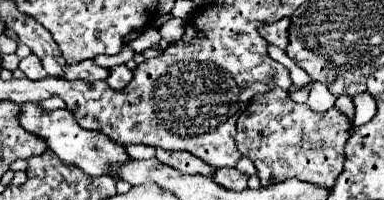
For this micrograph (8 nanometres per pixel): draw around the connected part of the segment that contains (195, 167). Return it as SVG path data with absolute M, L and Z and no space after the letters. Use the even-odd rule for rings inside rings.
M163 148L155 150L155 158L161 164L167 164L183 174L203 174L203 176L213 176L215 168L211 168L209 164L203 164L203 160L199 160L197 156L191 156L189 152L167 152Z

